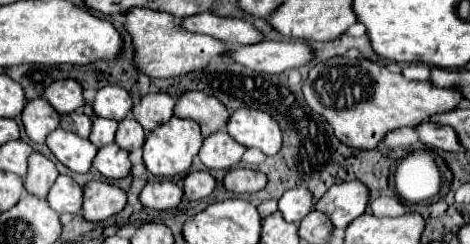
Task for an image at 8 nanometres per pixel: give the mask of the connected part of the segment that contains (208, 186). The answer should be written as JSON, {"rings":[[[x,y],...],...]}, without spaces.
{"rings":[[[190,172],[184,182],[186,200],[202,200],[210,196],[216,188],[216,180],[210,172]]]}

